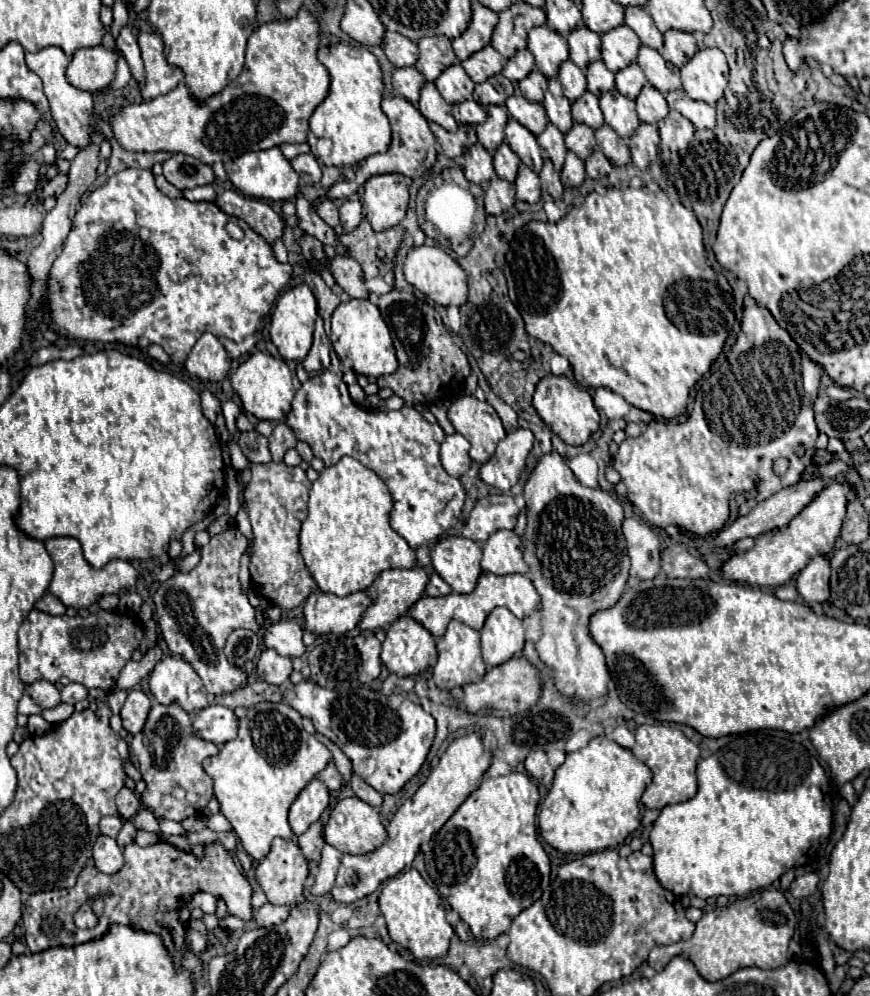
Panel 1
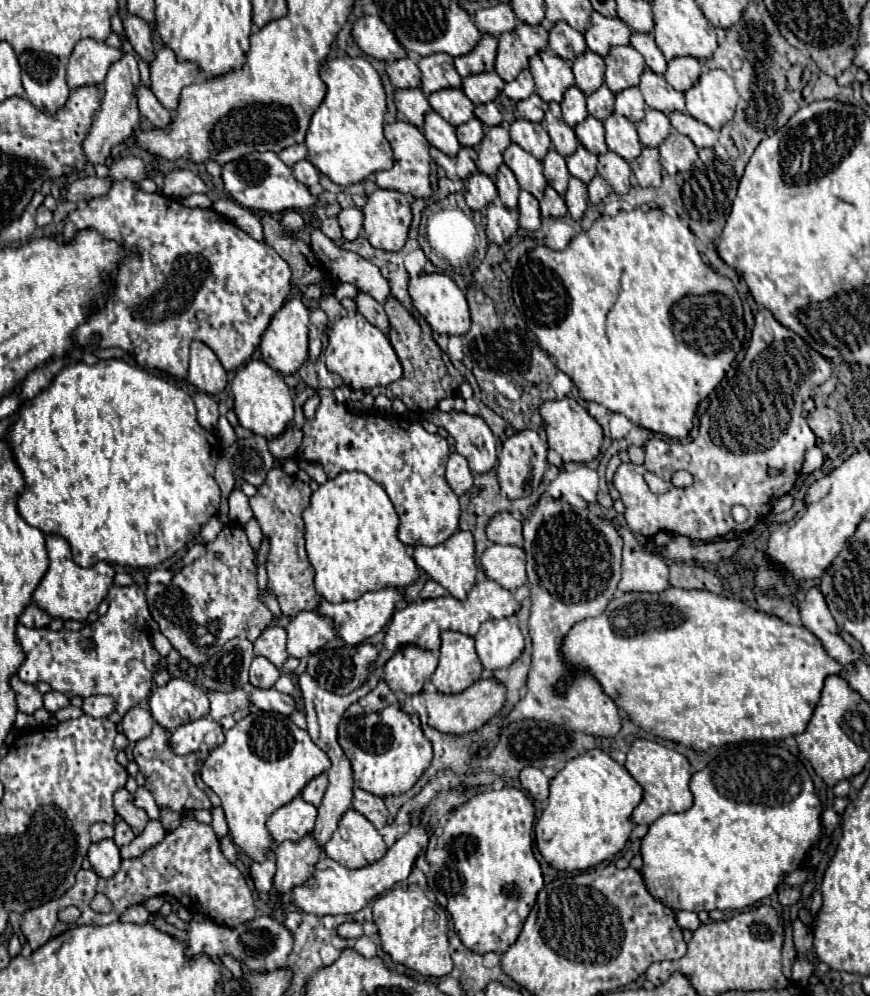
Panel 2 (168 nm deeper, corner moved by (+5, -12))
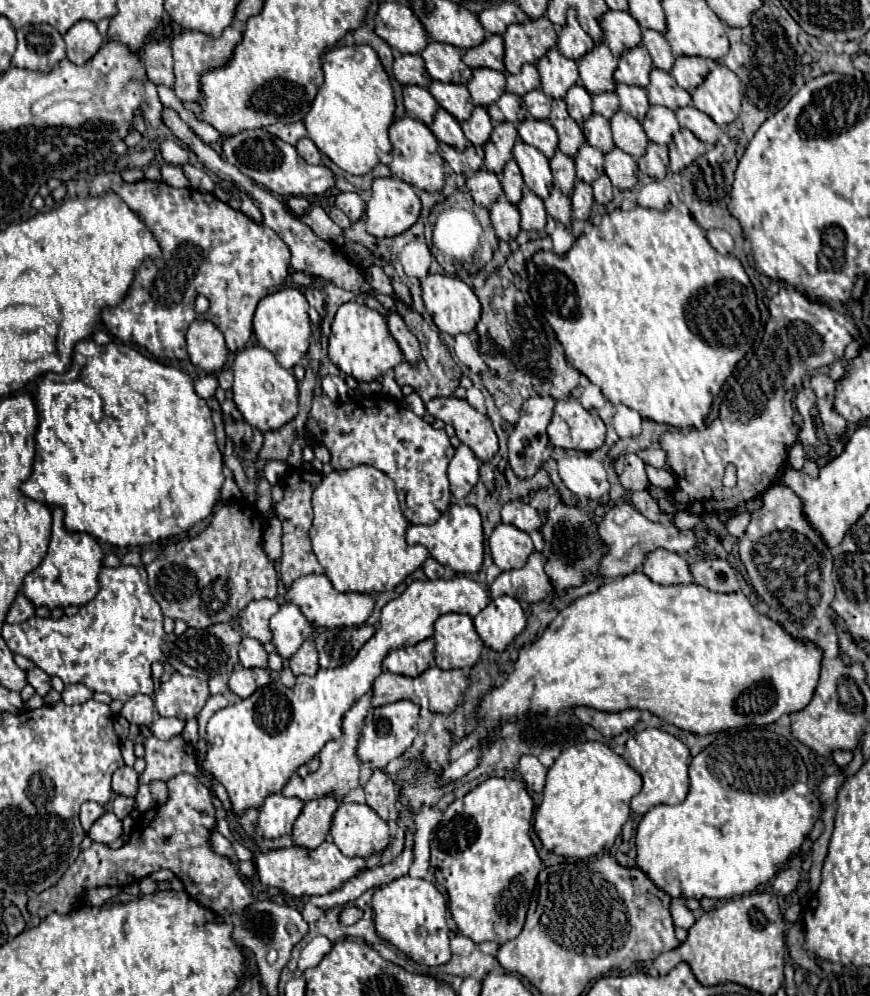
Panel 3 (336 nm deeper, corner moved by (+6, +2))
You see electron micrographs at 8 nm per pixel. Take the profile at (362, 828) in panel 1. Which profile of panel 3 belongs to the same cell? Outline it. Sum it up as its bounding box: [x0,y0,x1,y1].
[330,802,390,856]

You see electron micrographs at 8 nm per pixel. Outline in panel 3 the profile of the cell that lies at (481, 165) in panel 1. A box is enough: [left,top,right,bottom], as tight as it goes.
[466,168,502,208]

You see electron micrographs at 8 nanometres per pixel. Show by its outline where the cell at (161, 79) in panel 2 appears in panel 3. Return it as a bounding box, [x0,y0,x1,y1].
[170,28,242,102]

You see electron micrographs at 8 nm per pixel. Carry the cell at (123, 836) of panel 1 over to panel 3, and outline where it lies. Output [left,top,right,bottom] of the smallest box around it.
[112,796,134,820]

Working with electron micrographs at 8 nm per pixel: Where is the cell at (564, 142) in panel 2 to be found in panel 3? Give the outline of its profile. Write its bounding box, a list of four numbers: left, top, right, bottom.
[550,100,584,156]

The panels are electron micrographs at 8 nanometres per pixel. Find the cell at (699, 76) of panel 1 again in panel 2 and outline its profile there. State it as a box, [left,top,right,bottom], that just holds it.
[685,70,739,132]

